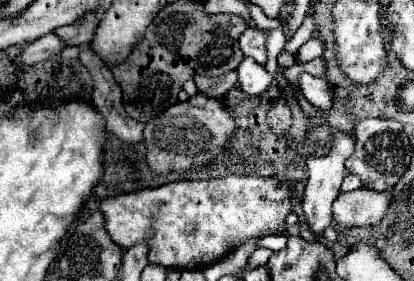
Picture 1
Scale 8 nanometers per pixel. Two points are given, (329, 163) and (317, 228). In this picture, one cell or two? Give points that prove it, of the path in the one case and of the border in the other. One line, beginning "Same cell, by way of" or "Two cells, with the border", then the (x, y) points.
Same cell, by way of (322, 193)

